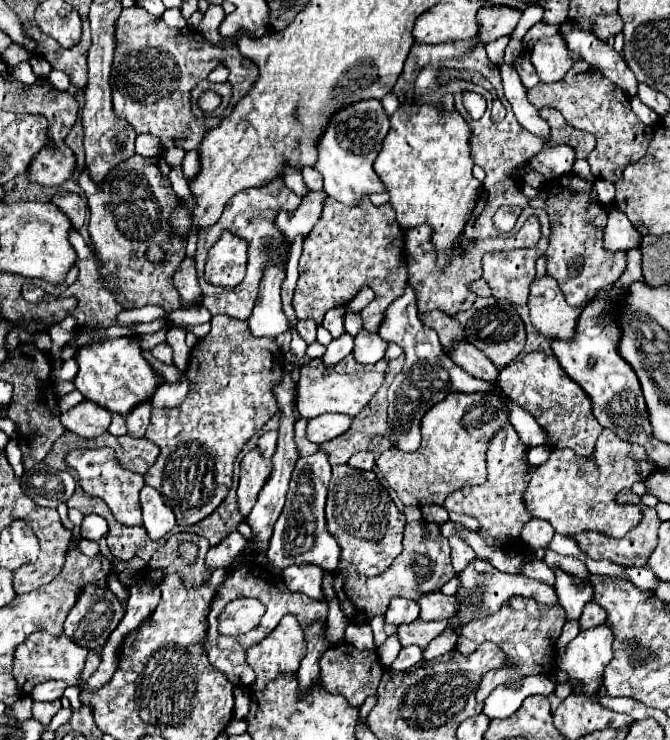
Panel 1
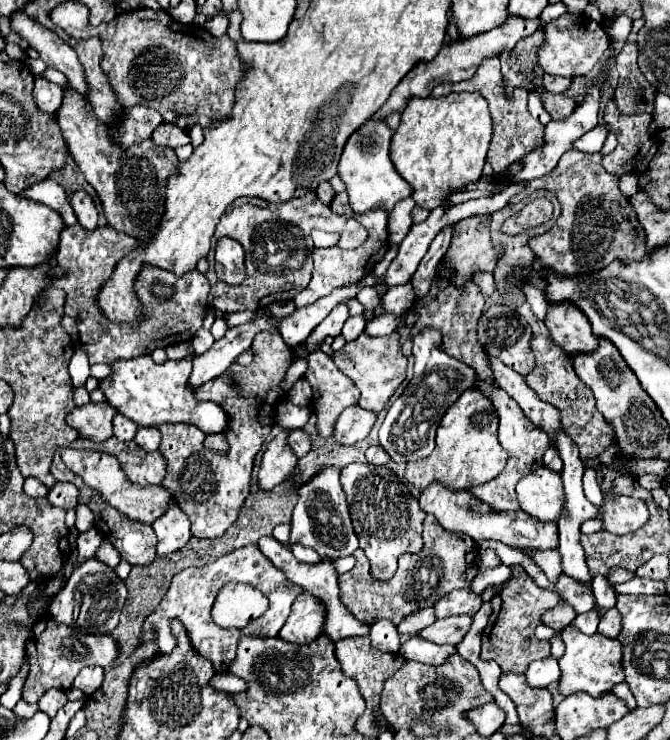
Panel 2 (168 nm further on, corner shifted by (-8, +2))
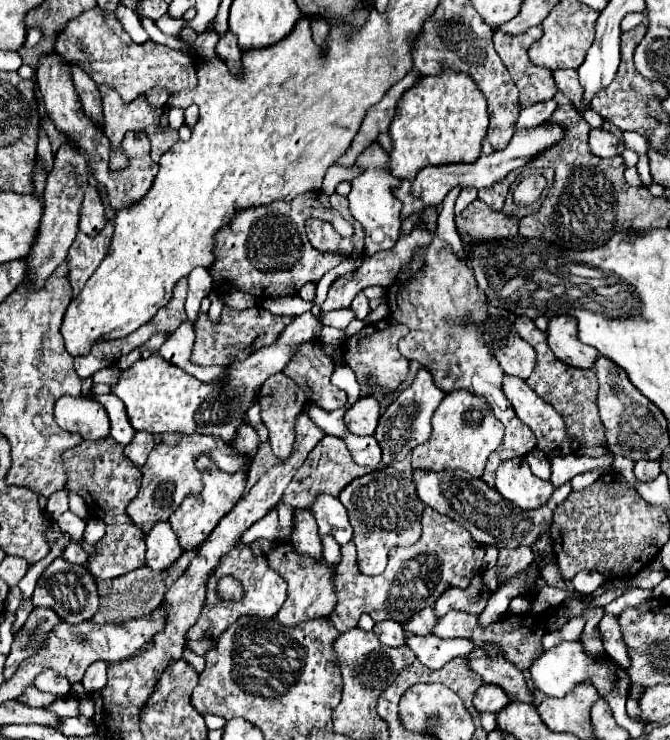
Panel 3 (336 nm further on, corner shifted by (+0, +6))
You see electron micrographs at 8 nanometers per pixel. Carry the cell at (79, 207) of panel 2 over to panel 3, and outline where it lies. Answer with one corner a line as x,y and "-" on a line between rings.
88,187
84,193
84,203
80,209
80,231
86,235
96,235
106,223
104,205
94,187

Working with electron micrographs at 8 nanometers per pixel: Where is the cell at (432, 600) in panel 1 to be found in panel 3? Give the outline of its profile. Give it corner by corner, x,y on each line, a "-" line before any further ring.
480,575
472,579
472,583
468,585
468,589
456,589
450,587
448,591
444,591
436,603
434,603
434,613
438,617
446,615
450,609
458,609
458,611
466,611
466,613
474,613
480,615
486,607
490,593
486,591
486,587
482,587
480,583

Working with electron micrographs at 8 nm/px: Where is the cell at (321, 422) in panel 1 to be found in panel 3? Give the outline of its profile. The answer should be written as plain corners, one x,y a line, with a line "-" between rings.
374,397
358,399
354,405
350,405
344,413
344,423
348,431
356,435
372,435
376,431
380,417
380,403

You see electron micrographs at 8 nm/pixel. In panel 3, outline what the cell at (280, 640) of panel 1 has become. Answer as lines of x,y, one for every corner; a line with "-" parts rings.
276,541
278,547
274,547
272,553
268,553
268,563
274,571
280,571
280,575
288,583
288,599
284,601
282,609
278,611
278,621
284,623
286,627
296,627
304,621
312,621
318,617
328,617
336,605
336,595
332,589
332,575
334,569
326,565
326,561
314,563
308,557
300,557
292,543

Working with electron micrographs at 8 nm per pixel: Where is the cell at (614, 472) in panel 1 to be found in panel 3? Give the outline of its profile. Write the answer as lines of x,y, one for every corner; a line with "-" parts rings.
514,457
498,467
496,491
520,509
536,509
552,497
554,487
550,481
538,479
524,457

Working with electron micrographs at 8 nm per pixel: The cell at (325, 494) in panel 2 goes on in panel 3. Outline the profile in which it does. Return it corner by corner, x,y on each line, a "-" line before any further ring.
320,493
316,495
308,511
312,511
312,517
318,523
320,537
332,535
338,541
338,545
346,545
352,541
352,525
348,521
346,507
340,503
338,497

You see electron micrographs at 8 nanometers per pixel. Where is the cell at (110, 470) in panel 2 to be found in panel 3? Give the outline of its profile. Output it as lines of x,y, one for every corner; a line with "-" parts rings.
186,435
174,447
156,445
142,467
142,487
140,487
140,493
128,505
130,519
144,533
156,521
166,521
172,515
172,511
180,505
180,501
188,493
196,491
194,455
198,455
198,453
210,455
210,459
216,459
216,461
224,461
224,471
228,471
228,473
234,473
234,471
238,471
238,469
242,469
246,465
246,459
238,451
234,451
230,445
226,445
220,437
212,437
212,435

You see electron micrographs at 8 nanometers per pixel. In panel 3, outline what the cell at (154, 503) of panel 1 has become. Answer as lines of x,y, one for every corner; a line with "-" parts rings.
154,523
154,527
146,533
146,565
154,571
164,571
180,557
180,553
182,547
170,523

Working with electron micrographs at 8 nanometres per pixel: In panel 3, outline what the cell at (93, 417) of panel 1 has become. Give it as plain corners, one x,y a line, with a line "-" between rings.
60,397
54,405
54,419
64,431
78,433
82,439
102,439
110,431
110,423
104,407
100,407
100,403
88,397

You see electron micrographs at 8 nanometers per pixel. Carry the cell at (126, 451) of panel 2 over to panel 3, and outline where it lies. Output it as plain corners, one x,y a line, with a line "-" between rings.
110,435
96,441
82,441
80,445
64,451
62,463
66,467
66,489
76,491
92,511
106,523
106,535
96,543
98,555
88,559
88,567
98,579
114,579
128,571
142,567
144,561
144,533
132,523
126,513
128,503
138,495
142,471
124,453
122,445

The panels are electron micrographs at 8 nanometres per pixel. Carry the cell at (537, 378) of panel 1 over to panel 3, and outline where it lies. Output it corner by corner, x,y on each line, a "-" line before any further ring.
520,315
514,323
516,331
520,333
522,339
526,339
538,353
536,367
528,379
530,389
548,401
564,419
568,437
572,441
572,453
574,455
586,455
586,457
600,457
606,453
606,437
604,437
604,425
598,417
596,409
596,393
598,393
598,383
596,375
592,369
578,369
578,367
568,367
566,363
560,363
560,359
554,357
546,343
546,333
540,331
532,319

